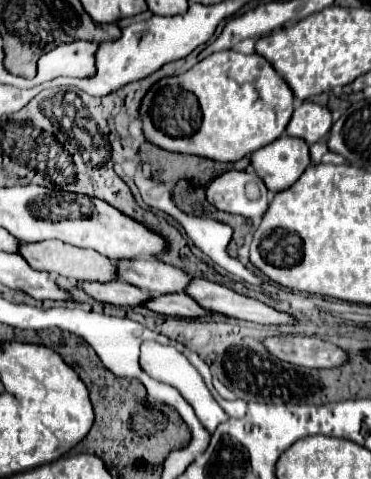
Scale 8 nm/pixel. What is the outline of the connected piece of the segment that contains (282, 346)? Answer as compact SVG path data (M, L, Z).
M275 335L265 339L265 345L281 361L301 367L339 367L349 361L345 349L317 337Z

